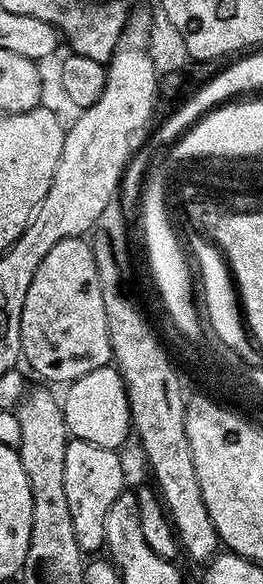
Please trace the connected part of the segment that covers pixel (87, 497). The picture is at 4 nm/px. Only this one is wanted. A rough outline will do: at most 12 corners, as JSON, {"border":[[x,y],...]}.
{"border":[[69,438],[64,484],[81,552],[104,547],[125,494],[111,447]]}

